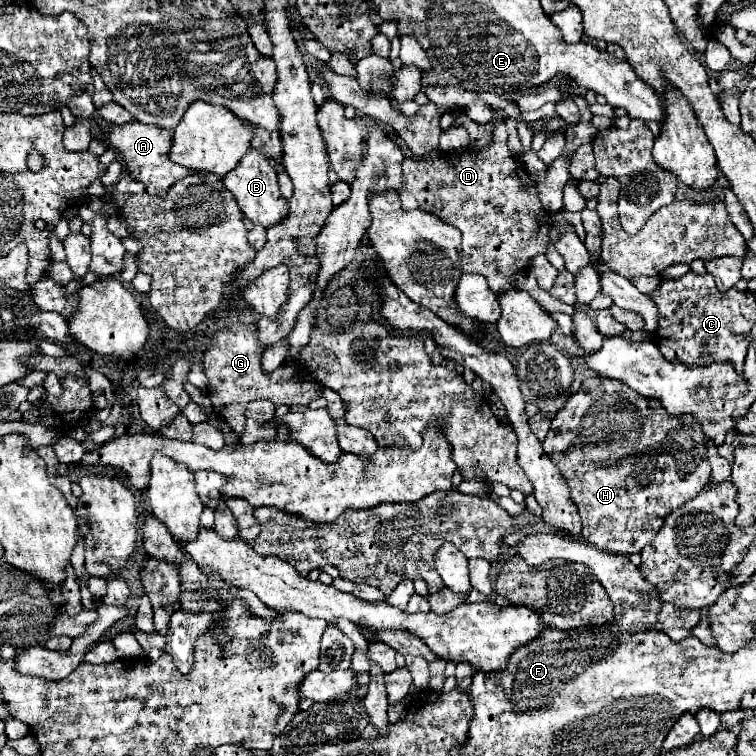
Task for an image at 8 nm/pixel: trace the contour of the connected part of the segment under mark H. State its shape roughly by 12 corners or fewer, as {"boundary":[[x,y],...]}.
{"boundary":[[602,376],[542,444],[582,538],[640,552],[710,478],[698,420]]}

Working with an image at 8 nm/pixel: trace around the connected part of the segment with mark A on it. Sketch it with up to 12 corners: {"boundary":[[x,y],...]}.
{"boundary":[[142,122],[110,124],[104,142],[150,194],[192,170],[168,160],[170,132]]}

